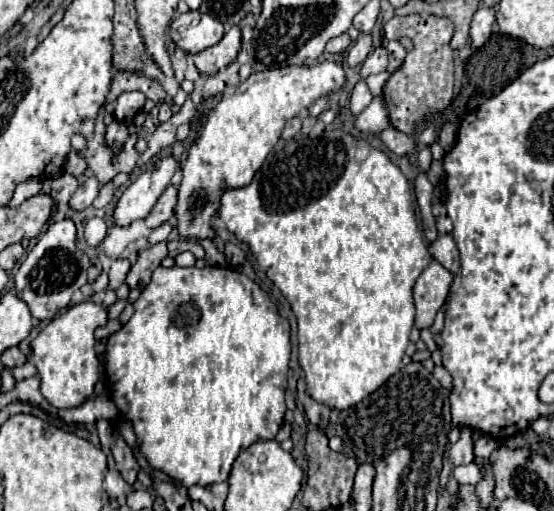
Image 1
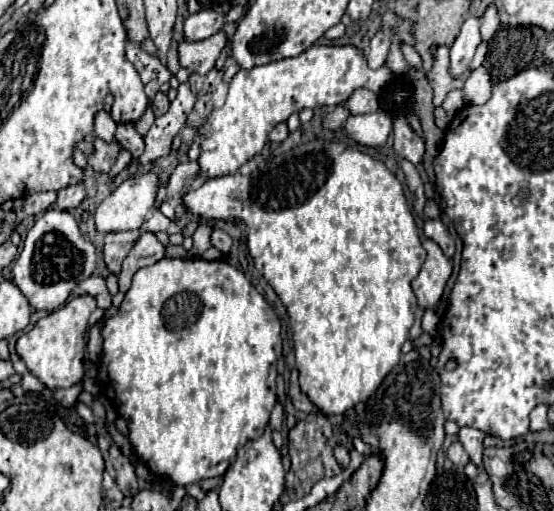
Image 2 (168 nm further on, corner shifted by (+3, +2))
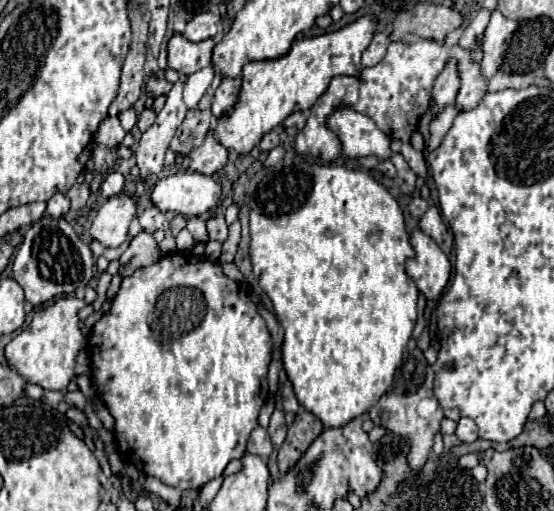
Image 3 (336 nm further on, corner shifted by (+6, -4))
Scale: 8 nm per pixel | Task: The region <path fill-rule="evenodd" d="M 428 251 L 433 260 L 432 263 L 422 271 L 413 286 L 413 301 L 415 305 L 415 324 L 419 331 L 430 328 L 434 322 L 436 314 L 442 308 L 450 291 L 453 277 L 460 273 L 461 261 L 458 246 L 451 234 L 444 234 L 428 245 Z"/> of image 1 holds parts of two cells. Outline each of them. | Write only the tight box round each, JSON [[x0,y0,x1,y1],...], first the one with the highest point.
[[428,233,460,276],[413,260,453,331]]

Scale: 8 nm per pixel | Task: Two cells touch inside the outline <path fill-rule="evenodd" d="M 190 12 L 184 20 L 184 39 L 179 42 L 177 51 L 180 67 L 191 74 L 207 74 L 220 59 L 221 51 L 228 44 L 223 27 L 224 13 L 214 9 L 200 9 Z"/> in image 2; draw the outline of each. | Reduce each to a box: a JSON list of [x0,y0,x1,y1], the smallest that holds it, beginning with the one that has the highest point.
[[184,9,226,42],[177,30,227,74]]

